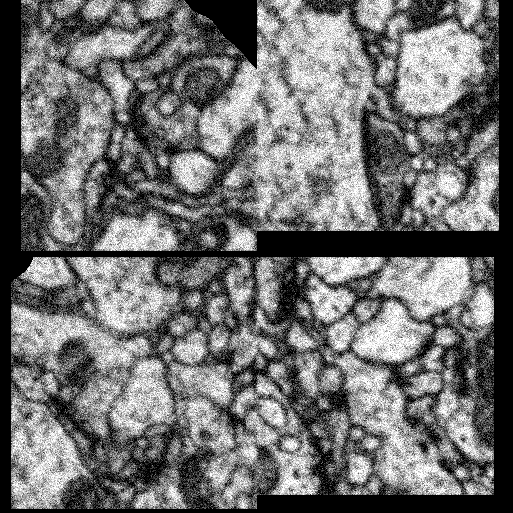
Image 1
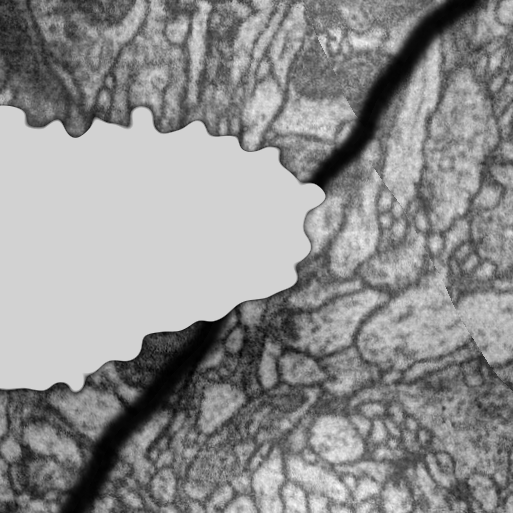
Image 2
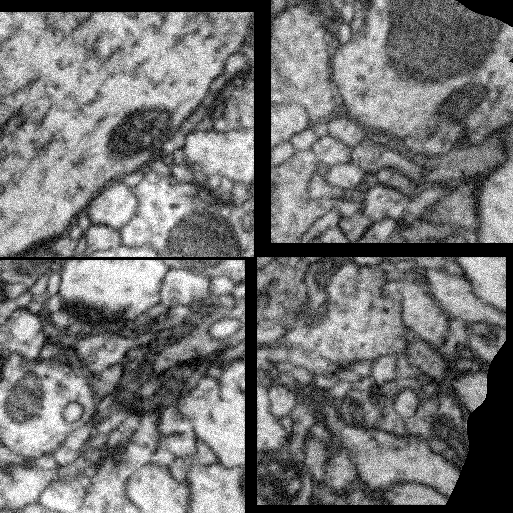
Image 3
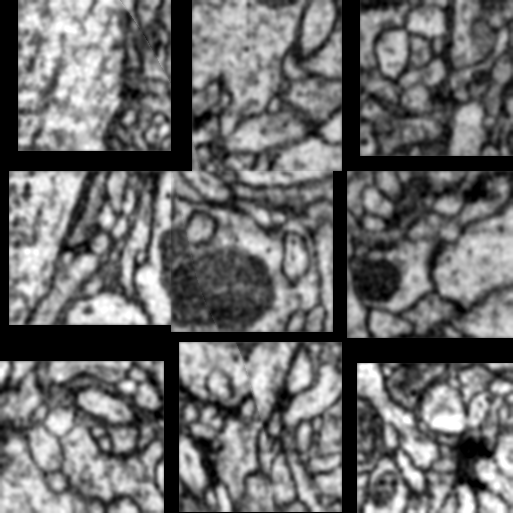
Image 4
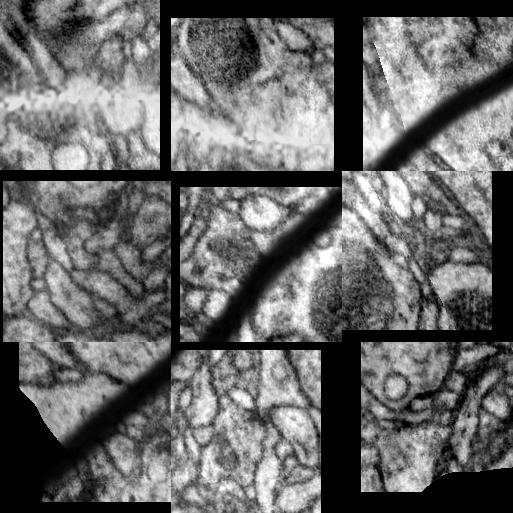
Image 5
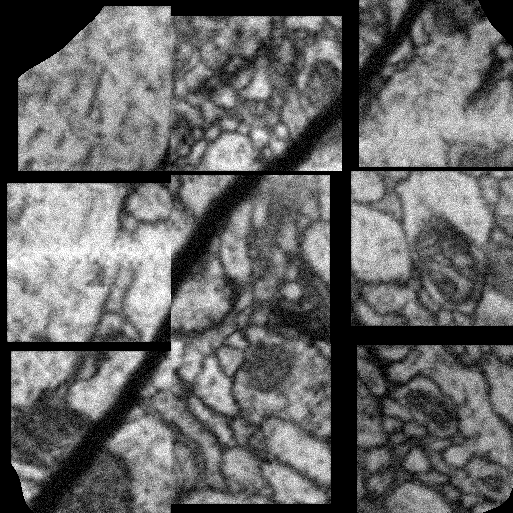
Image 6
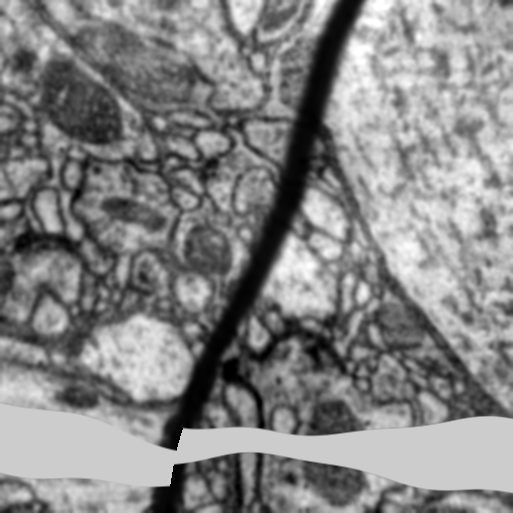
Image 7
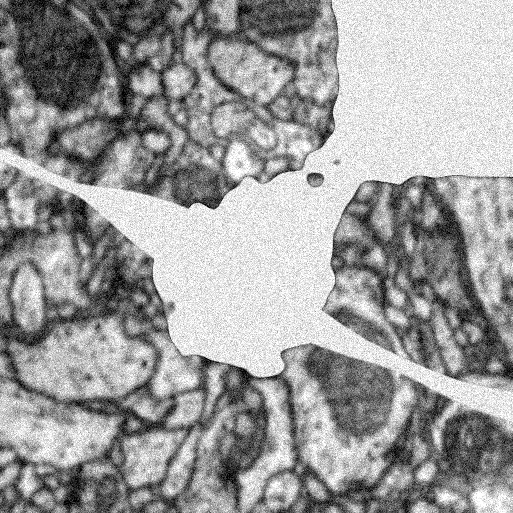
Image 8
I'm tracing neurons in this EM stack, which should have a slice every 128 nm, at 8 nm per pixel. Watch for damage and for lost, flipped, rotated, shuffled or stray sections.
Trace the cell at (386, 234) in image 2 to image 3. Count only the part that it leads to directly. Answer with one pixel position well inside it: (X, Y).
(340, 472)

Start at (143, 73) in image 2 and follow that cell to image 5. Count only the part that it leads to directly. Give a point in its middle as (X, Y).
(231, 40)

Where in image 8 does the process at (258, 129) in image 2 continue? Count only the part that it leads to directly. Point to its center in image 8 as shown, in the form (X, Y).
(222, 10)

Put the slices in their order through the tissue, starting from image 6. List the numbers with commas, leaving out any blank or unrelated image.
6, 3, 1, 7, 8, 5, 4, 2

